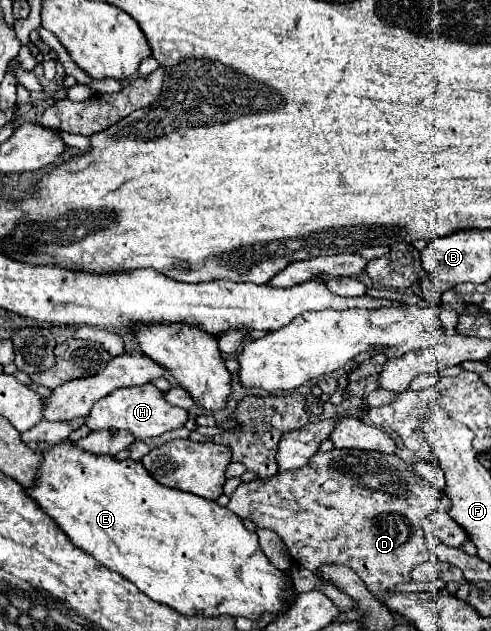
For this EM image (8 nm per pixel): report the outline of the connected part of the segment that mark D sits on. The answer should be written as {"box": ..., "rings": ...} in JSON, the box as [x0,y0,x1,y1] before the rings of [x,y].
{"box":[228,448,438,598],"rings":[[[336,448],[330,450],[330,452],[316,452],[316,454],[310,458],[308,466],[304,466],[304,468],[300,468],[300,470],[278,472],[276,476],[272,476],[272,478],[268,478],[268,480],[242,482],[242,484],[234,490],[234,494],[232,494],[230,502],[228,502],[228,508],[230,508],[234,514],[238,514],[240,518],[250,518],[256,526],[268,528],[268,530],[276,532],[276,534],[282,538],[282,542],[286,544],[290,556],[292,556],[300,566],[304,566],[304,568],[316,572],[318,566],[322,566],[322,564],[344,564],[344,566],[352,568],[352,570],[364,580],[364,584],[368,586],[368,590],[370,590],[376,598],[380,598],[384,590],[390,590],[390,588],[394,588],[394,586],[398,586],[398,584],[410,582],[410,570],[412,570],[416,564],[422,564],[422,562],[428,560],[428,546],[426,546],[426,542],[424,542],[422,520],[428,518],[428,516],[436,510],[436,506],[438,506],[438,490],[432,488],[424,478],[416,476],[416,474],[414,474],[414,468],[412,468],[410,464],[406,464],[402,458],[398,458],[396,454],[366,452],[366,450],[336,450]]]}

